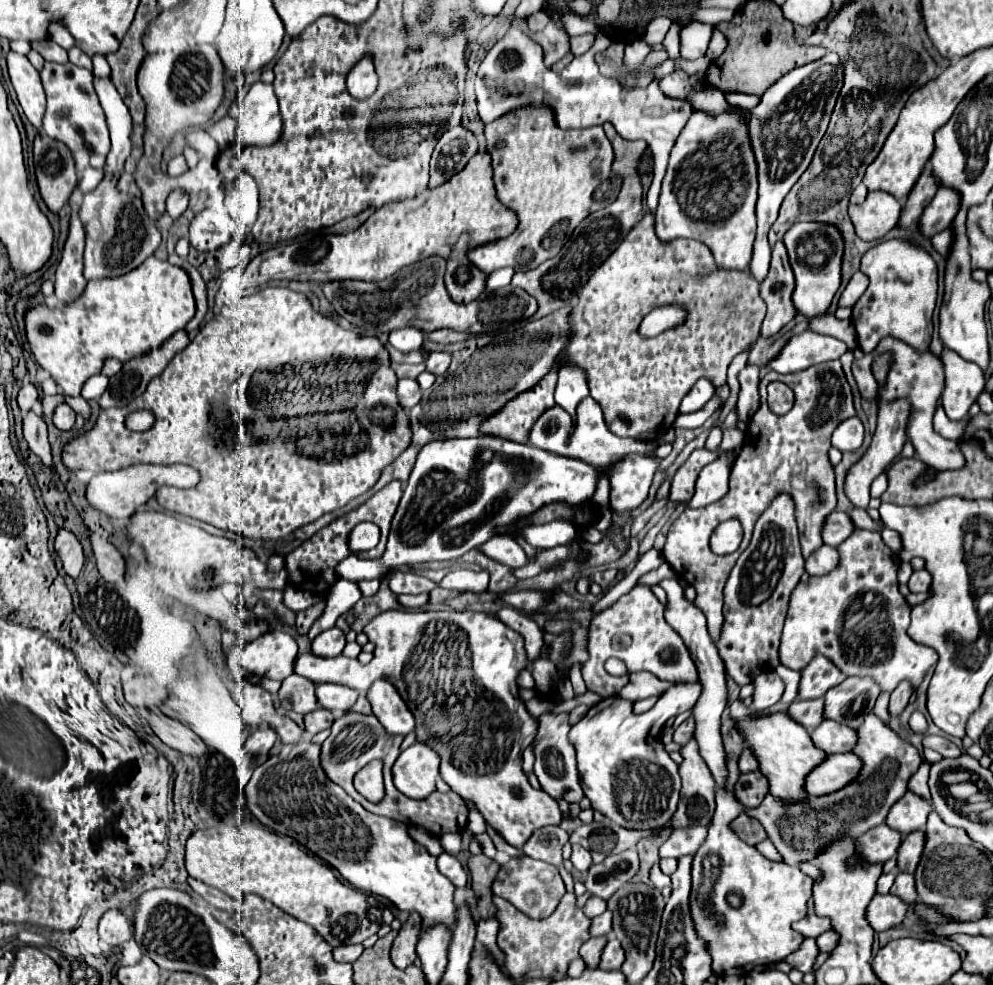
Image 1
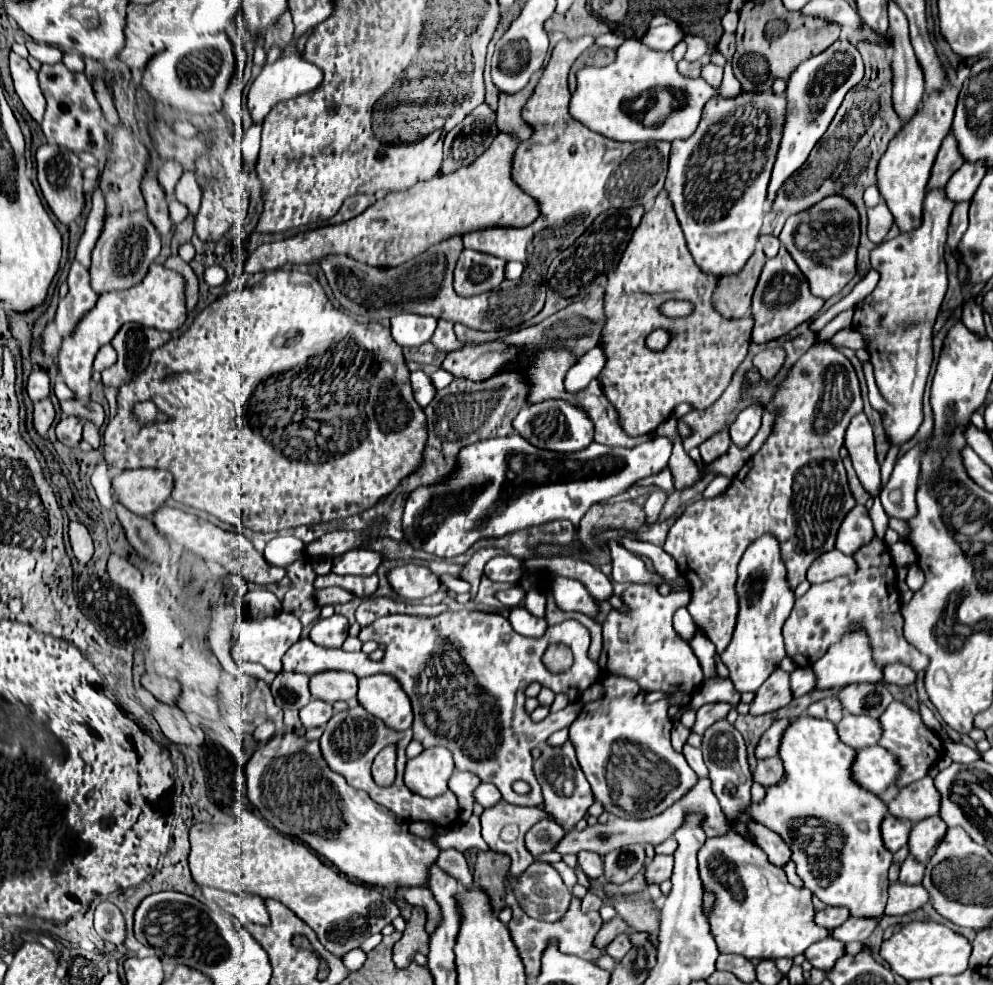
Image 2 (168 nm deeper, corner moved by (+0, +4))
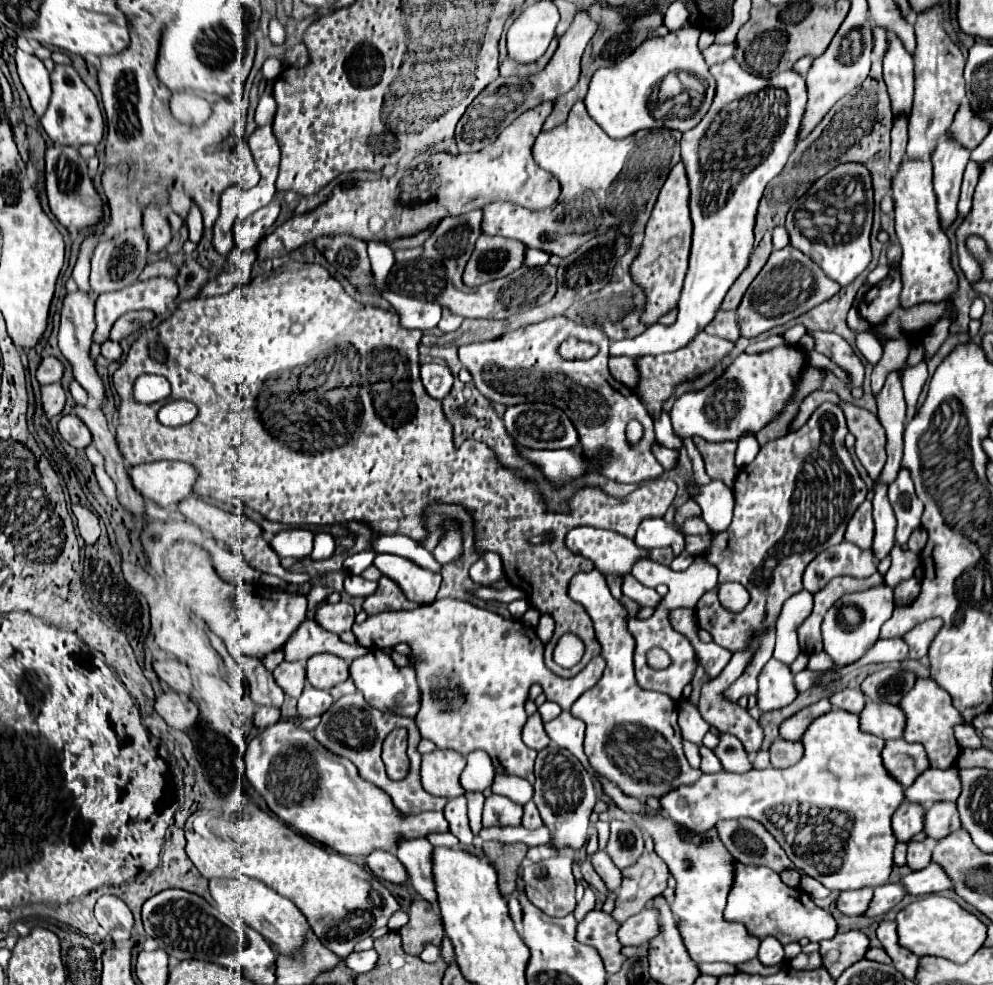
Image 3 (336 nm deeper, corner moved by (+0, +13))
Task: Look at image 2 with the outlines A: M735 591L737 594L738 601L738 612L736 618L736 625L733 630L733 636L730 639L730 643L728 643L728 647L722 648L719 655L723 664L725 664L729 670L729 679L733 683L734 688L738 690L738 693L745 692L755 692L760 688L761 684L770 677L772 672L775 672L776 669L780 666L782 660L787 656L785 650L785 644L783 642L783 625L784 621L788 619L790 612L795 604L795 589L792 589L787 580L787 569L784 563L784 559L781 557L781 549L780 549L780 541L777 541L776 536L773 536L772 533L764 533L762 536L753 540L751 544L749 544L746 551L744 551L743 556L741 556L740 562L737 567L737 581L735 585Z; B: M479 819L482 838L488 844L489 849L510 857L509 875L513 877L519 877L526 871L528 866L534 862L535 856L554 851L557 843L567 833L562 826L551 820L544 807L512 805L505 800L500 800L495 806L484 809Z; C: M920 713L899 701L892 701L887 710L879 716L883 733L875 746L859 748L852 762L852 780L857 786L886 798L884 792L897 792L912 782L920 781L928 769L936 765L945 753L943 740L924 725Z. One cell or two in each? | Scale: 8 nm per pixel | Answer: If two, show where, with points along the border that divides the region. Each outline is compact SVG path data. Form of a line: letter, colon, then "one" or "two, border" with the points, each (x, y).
A: one
B: two, border (550, 820), (541, 819), (524, 835), (524, 845), (534, 856)
C: two, border (877, 745), (887, 749), (894, 756), (899, 766), (898, 775), (892, 782), (891, 789)

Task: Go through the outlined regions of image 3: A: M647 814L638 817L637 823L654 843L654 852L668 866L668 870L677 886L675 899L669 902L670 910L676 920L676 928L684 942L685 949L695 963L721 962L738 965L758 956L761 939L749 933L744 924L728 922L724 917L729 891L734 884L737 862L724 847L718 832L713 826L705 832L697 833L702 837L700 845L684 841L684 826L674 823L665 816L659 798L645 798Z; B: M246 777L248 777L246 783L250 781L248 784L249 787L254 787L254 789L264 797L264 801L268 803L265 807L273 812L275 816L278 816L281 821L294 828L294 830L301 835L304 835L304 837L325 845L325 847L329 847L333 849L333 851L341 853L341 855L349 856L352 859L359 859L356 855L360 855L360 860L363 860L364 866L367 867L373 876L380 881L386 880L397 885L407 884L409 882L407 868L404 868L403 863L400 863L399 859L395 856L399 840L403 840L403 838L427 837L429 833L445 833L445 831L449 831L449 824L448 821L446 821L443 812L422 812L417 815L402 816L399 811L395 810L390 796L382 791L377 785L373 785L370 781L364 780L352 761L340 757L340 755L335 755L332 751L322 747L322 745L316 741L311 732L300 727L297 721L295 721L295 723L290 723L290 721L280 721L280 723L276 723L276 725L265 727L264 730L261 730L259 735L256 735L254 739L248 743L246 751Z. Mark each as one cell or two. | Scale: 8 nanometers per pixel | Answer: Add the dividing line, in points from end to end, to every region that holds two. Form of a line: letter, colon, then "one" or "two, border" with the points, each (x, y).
A: one
B: two, border (394, 852), (375, 849), (362, 859)

